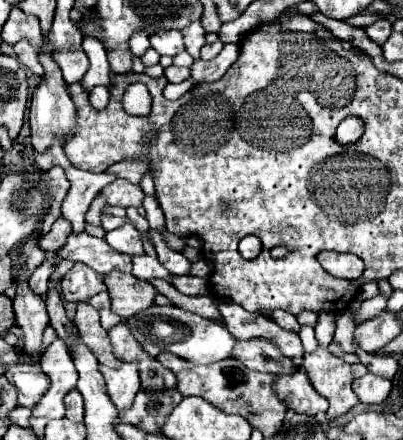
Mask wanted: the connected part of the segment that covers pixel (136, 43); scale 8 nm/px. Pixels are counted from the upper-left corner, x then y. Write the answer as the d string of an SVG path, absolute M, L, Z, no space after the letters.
M135 33L135 37L129 41L129 49L135 57L143 57L143 53L149 49L149 37L145 33Z

